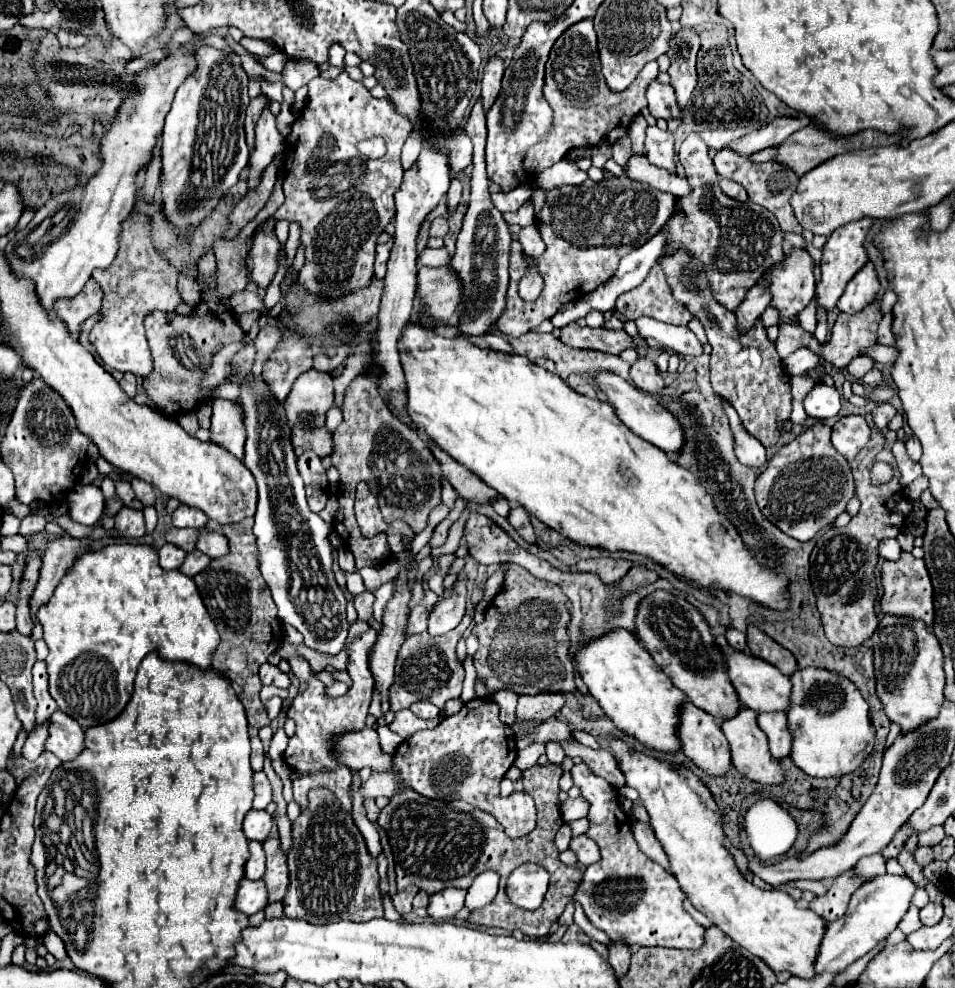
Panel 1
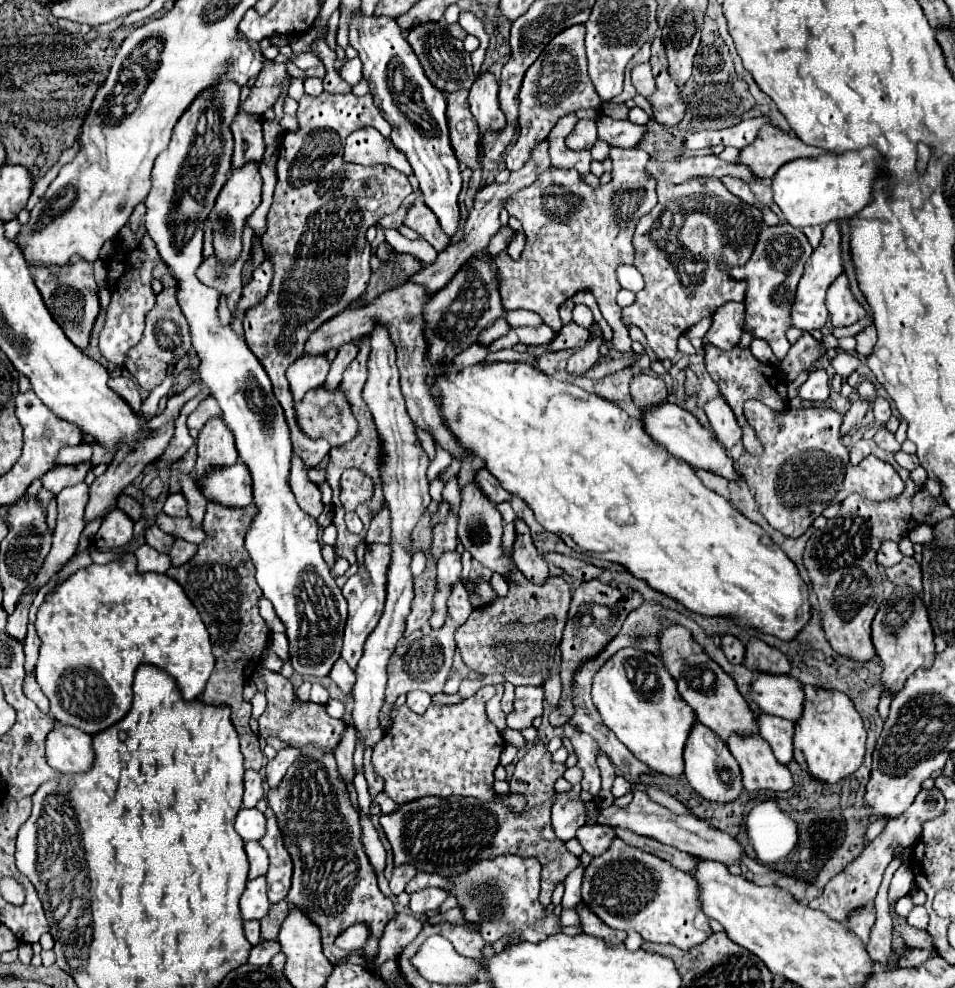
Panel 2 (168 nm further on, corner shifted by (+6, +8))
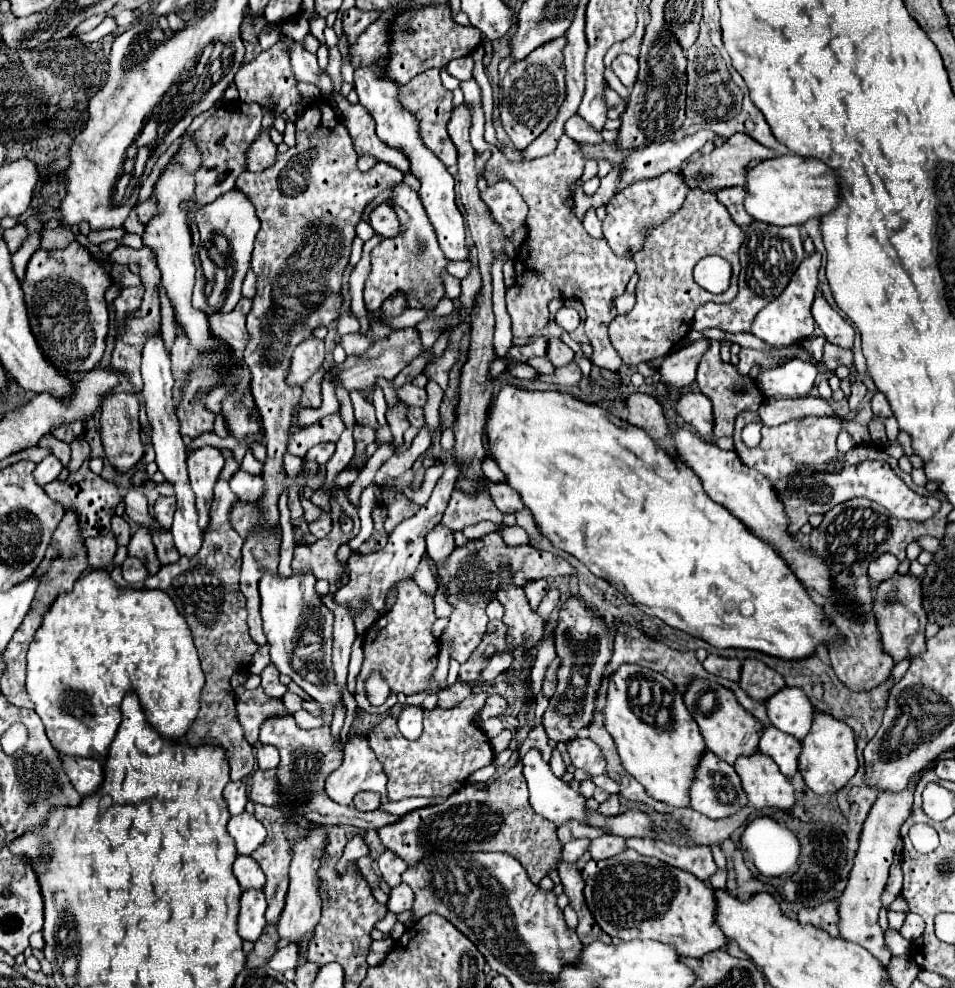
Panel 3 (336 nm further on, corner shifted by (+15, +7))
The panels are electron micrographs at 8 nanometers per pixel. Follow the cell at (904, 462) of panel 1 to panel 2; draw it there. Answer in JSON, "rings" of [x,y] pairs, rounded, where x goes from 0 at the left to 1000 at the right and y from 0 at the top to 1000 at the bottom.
{"rings":[[[947,456],[938,459],[936,463],[938,463],[938,467],[942,469],[942,473],[947,473],[947,475],[951,475],[951,477],[955,477],[955,475],[959,475],[959,473],[963,471],[963,467],[961,467],[959,461],[951,461],[951,459],[947,459]]]}

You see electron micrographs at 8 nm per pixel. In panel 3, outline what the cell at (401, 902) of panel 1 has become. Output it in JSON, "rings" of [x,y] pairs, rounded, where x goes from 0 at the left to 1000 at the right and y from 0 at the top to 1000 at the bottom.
{"rings":[[[403,860],[397,868],[397,883],[399,883],[399,889],[407,895],[407,899],[414,899],[420,895],[420,885],[426,881],[426,874],[416,866],[412,864],[409,860]]]}

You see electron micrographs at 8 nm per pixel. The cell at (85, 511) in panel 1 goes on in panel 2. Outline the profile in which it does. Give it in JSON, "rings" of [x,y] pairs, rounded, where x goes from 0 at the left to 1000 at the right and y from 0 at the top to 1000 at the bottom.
{"rings":[[[82,489],[82,491],[75,491],[75,493],[69,493],[65,495],[61,501],[59,501],[59,507],[61,507],[61,525],[59,525],[59,535],[57,535],[57,548],[54,548],[54,556],[46,568],[46,574],[42,576],[42,580],[38,582],[38,586],[23,598],[21,606],[25,602],[34,602],[34,600],[40,600],[52,586],[57,580],[61,580],[73,566],[75,562],[80,560],[80,554],[82,554],[82,546],[84,546],[84,539],[86,535],[90,533],[88,529],[88,515],[90,515],[90,509],[92,509],[92,491],[90,489]]]}

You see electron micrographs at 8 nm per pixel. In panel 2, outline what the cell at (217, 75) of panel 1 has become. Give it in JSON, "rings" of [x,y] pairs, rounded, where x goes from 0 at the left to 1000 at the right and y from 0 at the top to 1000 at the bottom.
{"rings":[[[237,84],[237,88],[220,88],[216,90],[205,104],[186,120],[182,129],[180,143],[174,153],[170,153],[159,171],[159,193],[153,199],[153,234],[159,240],[168,262],[176,268],[182,284],[184,284],[184,303],[191,313],[191,319],[197,325],[201,351],[209,361],[209,382],[216,388],[228,406],[235,428],[243,436],[251,467],[264,479],[266,485],[266,509],[270,511],[272,519],[266,523],[266,529],[258,541],[258,556],[268,572],[268,588],[274,596],[276,604],[287,612],[289,622],[299,633],[299,645],[304,653],[304,673],[316,685],[341,685],[350,671],[356,667],[358,659],[358,635],[362,631],[362,608],[358,606],[358,598],[354,596],[352,588],[346,582],[346,574],[335,562],[333,550],[333,529],[320,521],[302,491],[304,479],[304,463],[306,463],[306,448],[304,448],[304,434],[299,432],[299,422],[293,408],[287,404],[283,384],[279,376],[274,376],[274,367],[266,363],[266,357],[260,353],[258,345],[251,343],[241,327],[232,329],[228,321],[228,301],[230,297],[214,286],[207,284],[205,272],[212,266],[212,232],[214,224],[224,210],[224,201],[237,185],[241,177],[241,153],[243,153],[243,137],[241,124],[249,114],[249,100],[251,88],[247,84]]]}

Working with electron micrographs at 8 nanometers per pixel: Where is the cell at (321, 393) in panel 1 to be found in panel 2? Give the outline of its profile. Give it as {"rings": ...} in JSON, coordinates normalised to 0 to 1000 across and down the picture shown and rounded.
{"rings":[[[316,359],[299,376],[308,406],[314,406],[320,396],[337,390],[341,386],[343,373],[346,373],[346,367],[343,367],[341,359]]]}

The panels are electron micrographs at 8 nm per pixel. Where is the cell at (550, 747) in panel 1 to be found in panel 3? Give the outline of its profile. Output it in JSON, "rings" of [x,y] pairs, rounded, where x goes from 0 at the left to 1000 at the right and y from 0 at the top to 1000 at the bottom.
{"rings":[[[583,757],[579,758],[575,773],[579,782],[583,786],[588,787],[588,784],[593,780],[593,774],[591,773],[587,763]]]}

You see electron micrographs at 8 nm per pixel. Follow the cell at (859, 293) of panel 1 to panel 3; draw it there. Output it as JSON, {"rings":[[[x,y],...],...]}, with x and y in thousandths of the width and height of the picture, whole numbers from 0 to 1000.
{"rings":[[[855,300],[851,306],[851,322],[868,346],[879,348],[883,352],[893,350],[895,344],[893,330],[874,312],[870,312],[862,300]]]}

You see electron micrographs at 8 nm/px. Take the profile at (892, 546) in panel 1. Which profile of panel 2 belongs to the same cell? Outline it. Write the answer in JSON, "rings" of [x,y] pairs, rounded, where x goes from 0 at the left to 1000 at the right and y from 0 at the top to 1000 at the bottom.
{"rings":[[[926,548],[924,556],[919,558],[919,572],[924,574],[934,574],[945,566],[945,560],[936,548]]]}

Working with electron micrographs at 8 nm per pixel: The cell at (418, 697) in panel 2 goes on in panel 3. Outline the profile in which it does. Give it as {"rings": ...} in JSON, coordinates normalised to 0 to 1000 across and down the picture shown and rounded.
{"rings":[[[422,715],[420,721],[418,721],[418,727],[416,727],[420,743],[428,749],[439,747],[441,739],[443,739],[441,729],[443,729],[443,721],[441,721],[439,715]]]}

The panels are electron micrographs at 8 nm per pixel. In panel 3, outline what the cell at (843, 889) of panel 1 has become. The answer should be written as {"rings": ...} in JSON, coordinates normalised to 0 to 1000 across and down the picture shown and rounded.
{"rings":[[[868,911],[868,913],[862,913],[858,917],[851,917],[851,919],[839,919],[837,921],[837,933],[841,935],[851,935],[851,937],[858,937],[862,941],[866,941],[870,947],[879,947],[879,939],[876,939],[876,911]]]}

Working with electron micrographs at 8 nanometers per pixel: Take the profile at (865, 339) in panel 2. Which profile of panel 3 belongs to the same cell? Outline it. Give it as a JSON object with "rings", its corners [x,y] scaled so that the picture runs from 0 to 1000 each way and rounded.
{"rings":[[[864,348],[862,364],[868,374],[874,374],[879,368],[893,370],[893,354],[891,352],[876,352],[876,348]]]}

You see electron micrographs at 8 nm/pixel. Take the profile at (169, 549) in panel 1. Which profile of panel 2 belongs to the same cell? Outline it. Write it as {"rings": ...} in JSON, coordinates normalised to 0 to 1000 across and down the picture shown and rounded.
{"rings":[[[149,552],[140,558],[142,566],[145,566],[145,576],[147,580],[174,580],[178,574],[178,564],[172,560],[161,558],[155,552]]]}

